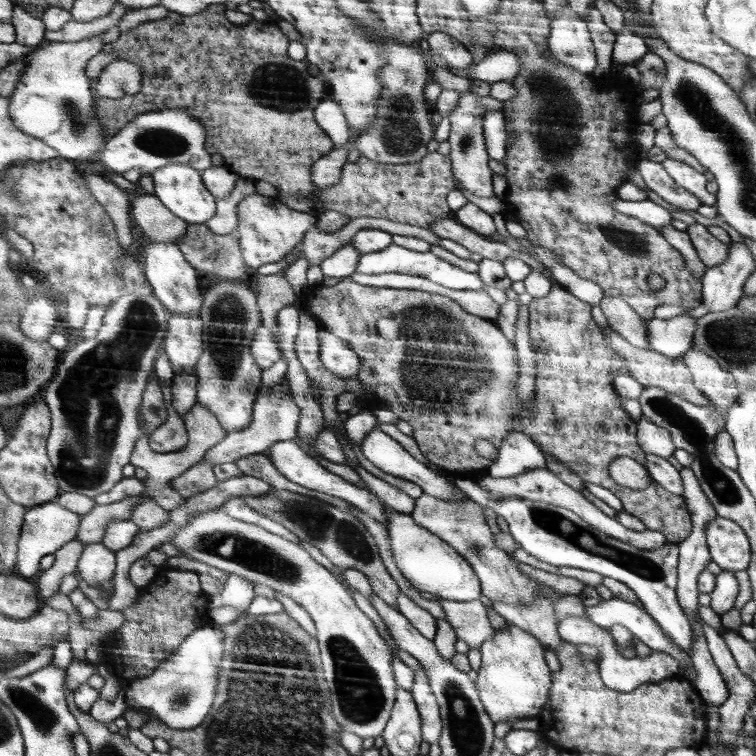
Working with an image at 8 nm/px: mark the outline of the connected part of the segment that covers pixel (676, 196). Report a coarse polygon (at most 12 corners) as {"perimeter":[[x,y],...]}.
{"perimeter":[[661,163],[636,166],[647,188],[682,210],[697,210],[700,199],[675,184]]}

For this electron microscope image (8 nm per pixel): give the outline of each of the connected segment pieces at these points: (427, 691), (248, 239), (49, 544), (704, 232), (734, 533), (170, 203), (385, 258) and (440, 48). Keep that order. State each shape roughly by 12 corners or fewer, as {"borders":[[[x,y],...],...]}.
{"borders":[[[422,671],[411,689],[421,719],[421,735],[438,743],[444,725],[439,704]],[[278,198],[237,206],[243,259],[256,270],[288,256],[317,223]],[[57,500],[30,508],[18,575],[40,575],[39,564],[82,531],[80,513]],[[700,223],[685,232],[698,258],[708,267],[718,266],[730,254]],[[719,517],[705,529],[713,561],[745,570],[752,554],[740,525]],[[170,164],[153,195],[188,224],[214,218],[218,198],[202,172]],[[394,243],[362,255],[354,273],[417,274],[458,290],[483,290],[477,272]],[[445,32],[426,42],[454,69],[474,63],[462,43]]]}

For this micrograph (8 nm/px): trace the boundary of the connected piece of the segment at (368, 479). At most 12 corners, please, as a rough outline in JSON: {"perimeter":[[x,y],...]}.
{"perimeter":[[362,465],[352,468],[384,505],[403,513],[415,497],[374,476]]}

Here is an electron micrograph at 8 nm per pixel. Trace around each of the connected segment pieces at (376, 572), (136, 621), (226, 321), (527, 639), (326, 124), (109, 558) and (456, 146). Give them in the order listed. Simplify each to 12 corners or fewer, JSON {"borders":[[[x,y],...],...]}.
{"borders":[[[273,489],[245,494],[257,510],[355,568],[390,607],[401,594],[373,536],[354,515]],[[169,567],[101,648],[124,682],[211,623],[199,573]],[[244,282],[210,286],[200,310],[198,402],[226,432],[254,420],[262,323]],[[511,623],[479,649],[492,723],[542,714],[546,647]],[[330,96],[314,110],[316,123],[334,149],[351,136],[348,120]],[[104,543],[85,548],[80,576],[90,586],[115,580],[119,556]],[[459,91],[448,117],[455,180],[495,196],[483,132],[504,101]]]}

